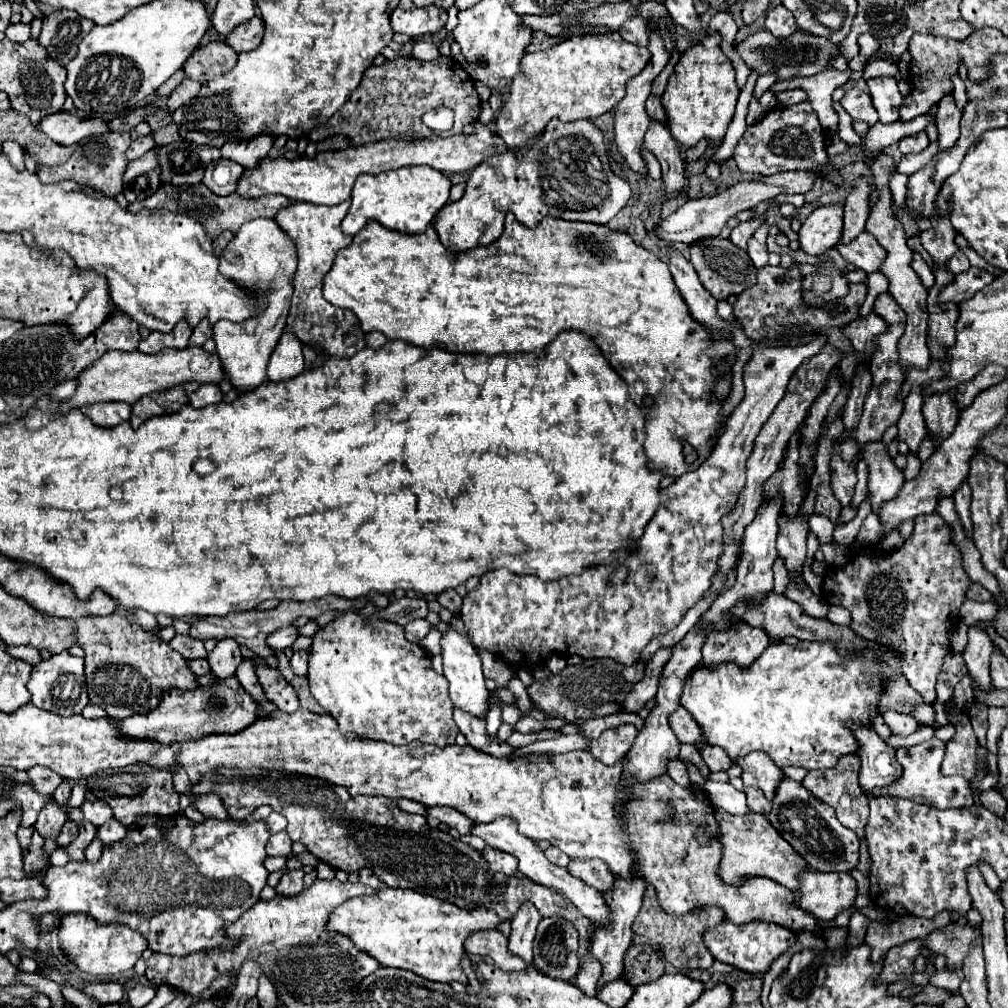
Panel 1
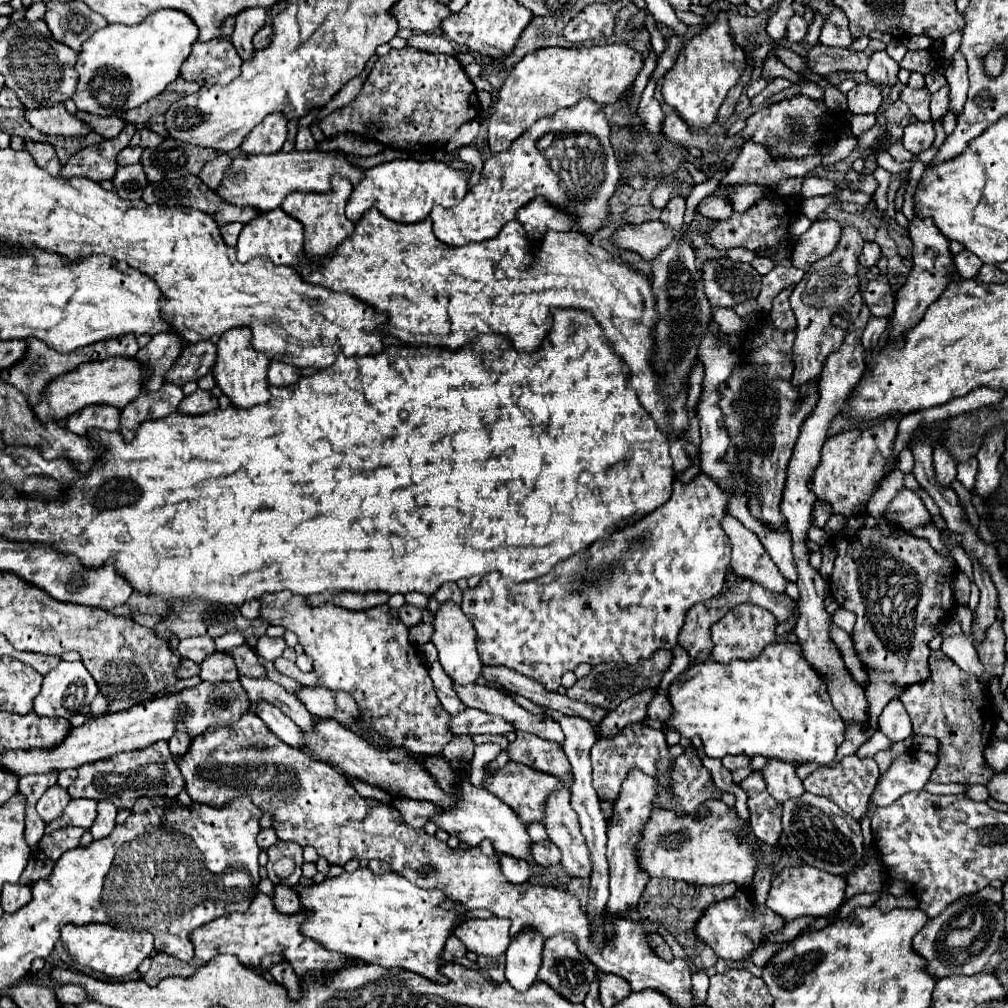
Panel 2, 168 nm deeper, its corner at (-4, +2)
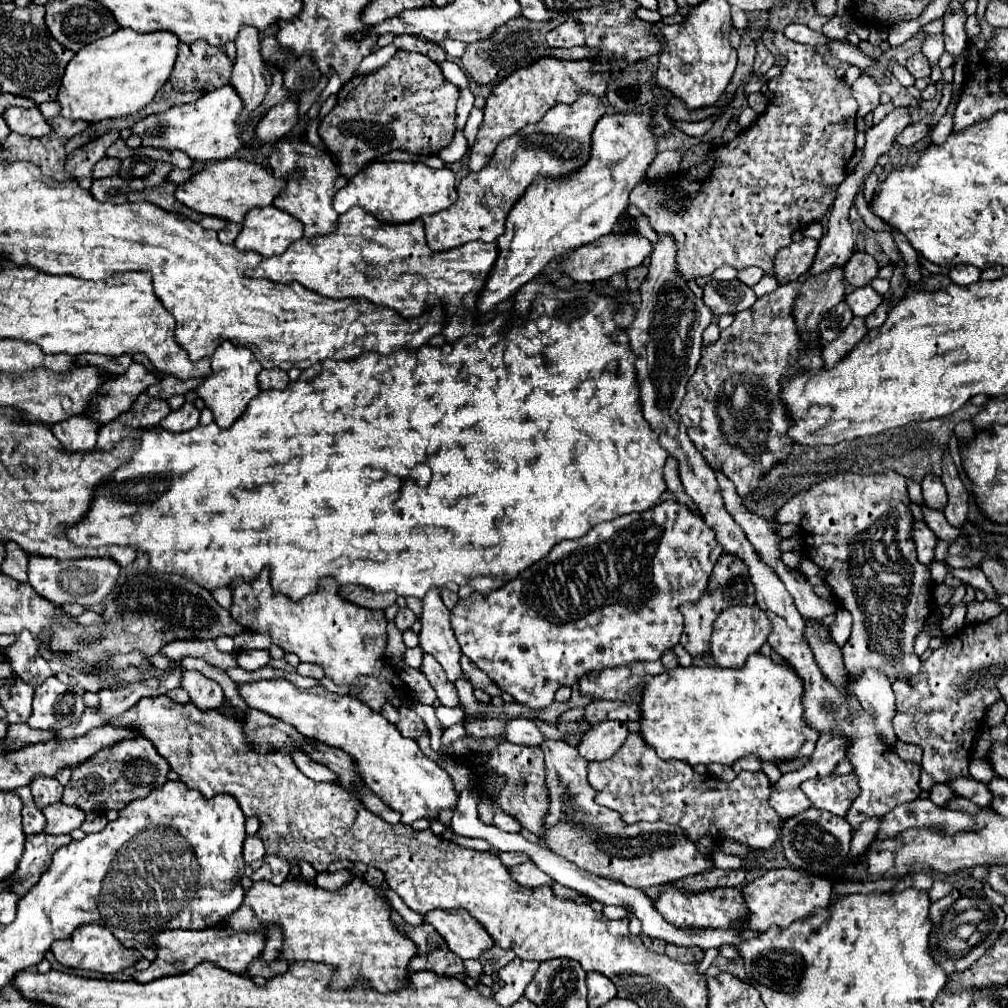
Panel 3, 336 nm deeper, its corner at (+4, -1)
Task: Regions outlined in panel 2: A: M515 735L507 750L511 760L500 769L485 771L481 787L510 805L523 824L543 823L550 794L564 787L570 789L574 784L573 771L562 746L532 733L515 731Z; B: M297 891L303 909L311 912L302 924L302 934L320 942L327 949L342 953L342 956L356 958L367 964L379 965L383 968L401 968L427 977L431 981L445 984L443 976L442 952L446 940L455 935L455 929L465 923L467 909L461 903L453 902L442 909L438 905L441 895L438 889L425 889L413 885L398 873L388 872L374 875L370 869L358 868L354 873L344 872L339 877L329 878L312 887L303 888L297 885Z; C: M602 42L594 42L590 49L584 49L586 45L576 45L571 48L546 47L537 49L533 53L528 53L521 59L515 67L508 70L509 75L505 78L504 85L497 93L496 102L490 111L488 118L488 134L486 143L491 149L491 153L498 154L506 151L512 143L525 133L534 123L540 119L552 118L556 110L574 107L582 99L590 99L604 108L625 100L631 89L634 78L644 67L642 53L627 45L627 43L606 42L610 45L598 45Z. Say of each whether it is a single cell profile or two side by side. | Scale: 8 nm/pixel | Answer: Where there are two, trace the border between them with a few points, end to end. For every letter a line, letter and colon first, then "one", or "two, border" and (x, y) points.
A: two, border (511, 760), (527, 764), (538, 771), (553, 773), (562, 780), (571, 780)
B: one
C: one

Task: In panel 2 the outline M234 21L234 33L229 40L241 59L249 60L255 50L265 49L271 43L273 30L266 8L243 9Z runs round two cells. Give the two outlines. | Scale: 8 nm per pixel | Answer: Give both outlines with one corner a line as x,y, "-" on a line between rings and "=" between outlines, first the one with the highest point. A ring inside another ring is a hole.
262,7
243,9
243,12
234,17
234,21
234,33
231,34
229,40
240,58
249,60
255,51
254,34
269,21
268,10
=
265,23
265,25
254,34
253,37
253,46
255,50
265,49
268,44
271,43
271,37
273,34
273,30
271,24

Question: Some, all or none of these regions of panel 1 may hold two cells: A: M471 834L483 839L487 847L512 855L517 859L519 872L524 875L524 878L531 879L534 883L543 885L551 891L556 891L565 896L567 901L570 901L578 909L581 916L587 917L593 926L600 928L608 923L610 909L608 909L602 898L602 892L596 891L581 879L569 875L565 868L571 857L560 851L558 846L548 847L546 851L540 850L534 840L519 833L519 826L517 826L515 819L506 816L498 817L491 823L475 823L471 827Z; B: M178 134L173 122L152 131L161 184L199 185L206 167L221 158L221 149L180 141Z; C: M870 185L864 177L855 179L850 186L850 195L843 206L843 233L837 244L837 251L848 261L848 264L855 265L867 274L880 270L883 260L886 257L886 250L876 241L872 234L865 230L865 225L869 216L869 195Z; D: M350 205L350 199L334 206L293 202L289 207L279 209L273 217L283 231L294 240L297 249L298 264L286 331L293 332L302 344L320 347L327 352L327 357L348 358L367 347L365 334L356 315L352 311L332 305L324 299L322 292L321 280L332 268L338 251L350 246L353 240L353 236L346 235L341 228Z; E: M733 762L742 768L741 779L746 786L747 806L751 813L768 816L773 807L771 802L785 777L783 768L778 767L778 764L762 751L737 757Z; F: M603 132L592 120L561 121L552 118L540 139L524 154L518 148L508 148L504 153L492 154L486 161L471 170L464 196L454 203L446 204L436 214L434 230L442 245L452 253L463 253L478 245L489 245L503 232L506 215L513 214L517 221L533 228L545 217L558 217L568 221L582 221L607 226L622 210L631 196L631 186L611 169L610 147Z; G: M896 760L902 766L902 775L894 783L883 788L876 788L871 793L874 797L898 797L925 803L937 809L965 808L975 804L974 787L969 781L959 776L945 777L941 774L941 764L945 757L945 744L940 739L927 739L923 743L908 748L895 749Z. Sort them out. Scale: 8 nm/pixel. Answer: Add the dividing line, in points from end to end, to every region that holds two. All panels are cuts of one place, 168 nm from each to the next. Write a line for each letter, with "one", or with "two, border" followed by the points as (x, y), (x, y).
A: two, border (543, 851), (551, 862), (564, 868)
B: one
C: two, border (865, 230), (851, 242), (839, 244)
D: one
E: two, border (746, 787), (749, 785), (757, 787), (770, 802)
F: one
G: one

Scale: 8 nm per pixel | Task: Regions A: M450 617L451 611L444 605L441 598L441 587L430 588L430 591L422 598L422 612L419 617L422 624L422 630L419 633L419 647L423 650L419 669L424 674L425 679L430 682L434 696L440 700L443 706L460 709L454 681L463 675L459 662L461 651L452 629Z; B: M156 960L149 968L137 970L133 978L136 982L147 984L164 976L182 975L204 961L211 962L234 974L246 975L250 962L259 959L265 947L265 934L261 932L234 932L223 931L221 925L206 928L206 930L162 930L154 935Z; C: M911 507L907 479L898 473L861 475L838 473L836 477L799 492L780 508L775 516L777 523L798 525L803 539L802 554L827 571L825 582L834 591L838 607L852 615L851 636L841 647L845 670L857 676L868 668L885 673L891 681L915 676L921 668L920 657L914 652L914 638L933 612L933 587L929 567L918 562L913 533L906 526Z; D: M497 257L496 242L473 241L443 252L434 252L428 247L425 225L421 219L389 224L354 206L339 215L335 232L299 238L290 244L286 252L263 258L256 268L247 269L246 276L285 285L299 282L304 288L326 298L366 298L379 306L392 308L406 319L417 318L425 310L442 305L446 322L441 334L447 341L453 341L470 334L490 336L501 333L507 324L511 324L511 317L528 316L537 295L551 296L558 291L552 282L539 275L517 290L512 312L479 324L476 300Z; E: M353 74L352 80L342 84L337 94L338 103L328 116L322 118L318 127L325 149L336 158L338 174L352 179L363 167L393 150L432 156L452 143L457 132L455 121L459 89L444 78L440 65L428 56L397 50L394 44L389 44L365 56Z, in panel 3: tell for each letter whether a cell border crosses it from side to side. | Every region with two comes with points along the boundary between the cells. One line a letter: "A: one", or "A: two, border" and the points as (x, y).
A: two, border (423, 653), (428, 653), (453, 683)
B: one
C: one
D: one
E: two, border (397, 50), (382, 67), (369, 73), (354, 75)

